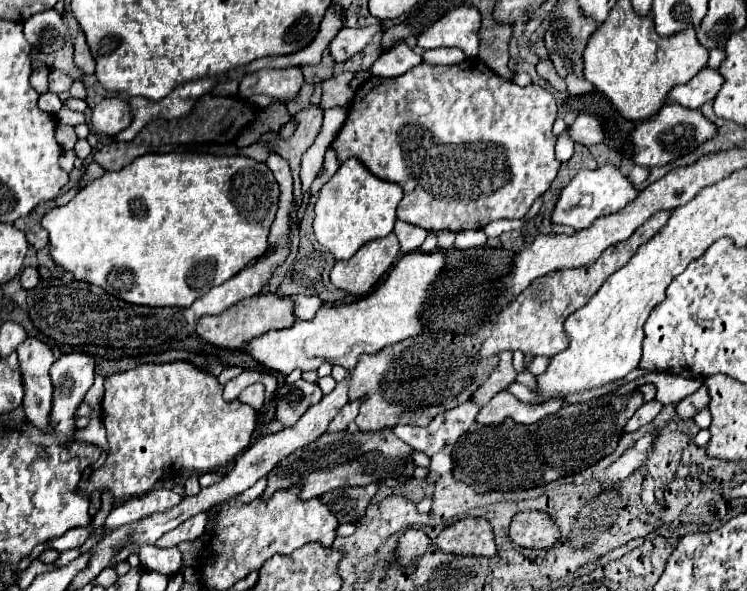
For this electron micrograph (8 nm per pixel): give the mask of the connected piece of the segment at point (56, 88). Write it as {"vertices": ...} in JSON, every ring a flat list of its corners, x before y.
{"vertices":[[52,70,50,72,50,92,54,94,60,94,60,92,66,92,72,84,72,78,60,70]]}

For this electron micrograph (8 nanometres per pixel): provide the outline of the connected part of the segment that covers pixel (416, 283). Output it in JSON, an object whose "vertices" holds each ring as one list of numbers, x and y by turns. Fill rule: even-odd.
{"vertices":[[438,250,432,254,404,254,394,264,386,280,366,298,336,306,324,304,312,320,296,320,292,328,272,330,252,340,246,346,246,352,268,370,276,370,280,374,290,374,294,368,300,368,300,364,304,370,316,370,322,362,340,364,350,370,360,354,376,354,384,346,396,344,422,332,420,314,426,308,430,286,436,282,442,268,444,254]]}

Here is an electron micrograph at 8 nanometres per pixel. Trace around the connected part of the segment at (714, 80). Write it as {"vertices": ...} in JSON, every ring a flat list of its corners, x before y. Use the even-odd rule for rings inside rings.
{"vertices":[[706,66,688,84,676,86,676,90,672,90,672,94,670,94,668,100,676,102,680,106,696,110,702,104,714,100,714,96,718,94,722,82,724,82,724,78,720,76,720,72]]}

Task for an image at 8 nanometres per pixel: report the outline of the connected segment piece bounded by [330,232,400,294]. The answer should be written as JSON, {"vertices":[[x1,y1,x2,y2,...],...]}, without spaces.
{"vertices":[[392,232,388,238,366,242,352,258,338,260,330,272,330,280,336,288,342,288,350,294,366,294,398,256,400,242]]}

